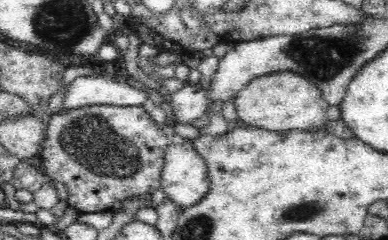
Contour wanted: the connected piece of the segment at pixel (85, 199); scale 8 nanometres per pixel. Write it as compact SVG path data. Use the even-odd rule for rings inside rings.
M88 105L78 109L60 109L47 118L42 142L41 167L46 178L58 180L68 189L68 205L84 214L106 211L116 201L135 195L154 193L161 187L161 173L169 140L148 114L147 106Z

